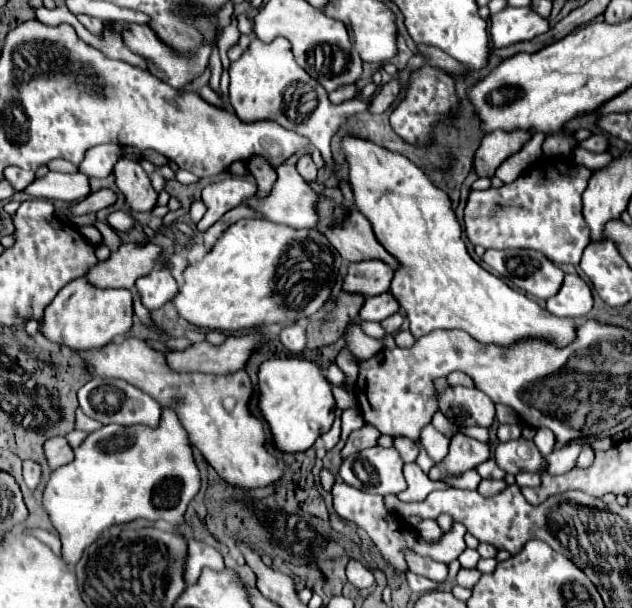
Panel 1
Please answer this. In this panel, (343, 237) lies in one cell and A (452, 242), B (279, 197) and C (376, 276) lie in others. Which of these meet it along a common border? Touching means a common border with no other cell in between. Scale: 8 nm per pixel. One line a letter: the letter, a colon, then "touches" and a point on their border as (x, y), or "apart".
A: touches (377, 237)
B: touches (319, 211)
C: touches (373, 259)

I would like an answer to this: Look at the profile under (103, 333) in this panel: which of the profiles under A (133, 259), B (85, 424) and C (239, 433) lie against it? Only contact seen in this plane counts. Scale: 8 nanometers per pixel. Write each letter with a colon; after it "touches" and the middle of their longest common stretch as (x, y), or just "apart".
A: touches (107, 287)
B: apart
C: touches (102, 346)

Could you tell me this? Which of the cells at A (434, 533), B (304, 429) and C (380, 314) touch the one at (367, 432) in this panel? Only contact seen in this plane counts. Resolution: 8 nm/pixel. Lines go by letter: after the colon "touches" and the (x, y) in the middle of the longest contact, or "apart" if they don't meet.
A: apart
B: apart
C: apart

